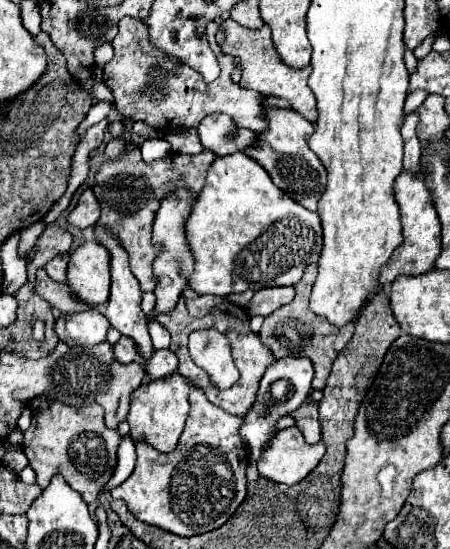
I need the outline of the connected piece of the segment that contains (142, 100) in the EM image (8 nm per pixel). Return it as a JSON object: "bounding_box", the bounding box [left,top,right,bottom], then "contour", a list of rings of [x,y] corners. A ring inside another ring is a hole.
{"bounding_box":[103,17,265,133],"contour":[[[123,17],[119,21],[119,33],[113,39],[115,57],[103,67],[103,81],[113,93],[113,105],[131,121],[143,121],[157,131],[177,131],[191,129],[201,123],[203,117],[211,113],[227,113],[233,117],[235,125],[261,133],[265,129],[263,117],[263,95],[243,89],[241,85],[231,81],[233,59],[227,53],[221,53],[221,47],[215,43],[217,25],[211,21],[206,26],[207,40],[221,63],[221,75],[213,83],[205,83],[203,77],[189,69],[189,65],[181,65],[175,57],[157,51],[157,47],[149,41],[149,29],[143,21],[133,17]]]}

